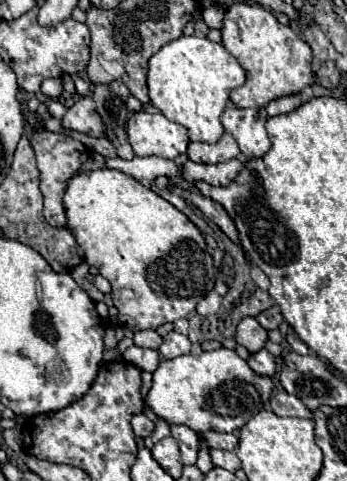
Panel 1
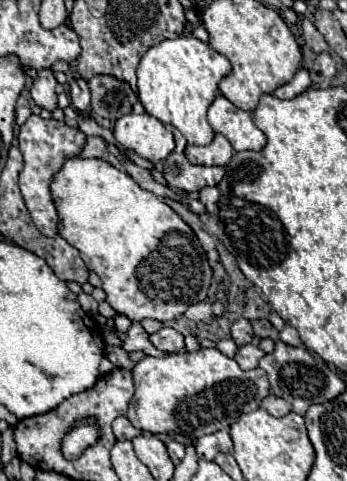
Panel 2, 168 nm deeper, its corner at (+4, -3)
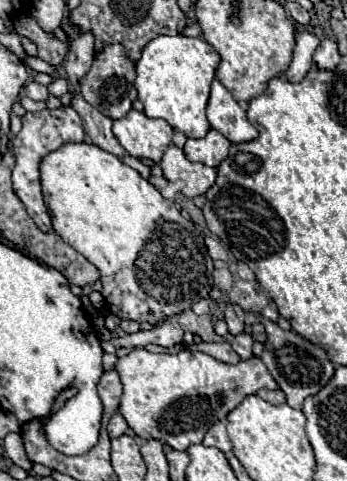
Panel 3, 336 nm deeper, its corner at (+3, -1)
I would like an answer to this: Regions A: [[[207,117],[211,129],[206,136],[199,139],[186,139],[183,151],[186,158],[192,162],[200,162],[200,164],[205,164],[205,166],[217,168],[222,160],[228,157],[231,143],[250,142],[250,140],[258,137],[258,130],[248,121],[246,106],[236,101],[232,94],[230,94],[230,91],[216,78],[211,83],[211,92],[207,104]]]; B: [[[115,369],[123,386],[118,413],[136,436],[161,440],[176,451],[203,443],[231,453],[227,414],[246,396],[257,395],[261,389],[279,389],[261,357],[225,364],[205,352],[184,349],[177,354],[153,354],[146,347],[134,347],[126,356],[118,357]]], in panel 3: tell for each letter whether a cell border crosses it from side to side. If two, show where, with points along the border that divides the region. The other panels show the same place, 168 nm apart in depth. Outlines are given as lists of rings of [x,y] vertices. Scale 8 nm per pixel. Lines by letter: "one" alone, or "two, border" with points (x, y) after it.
A: two, border (211, 129), (217, 129), (230, 143)
B: two, border (225, 422), (217, 420), (205, 432), (202, 438), (203, 442)

